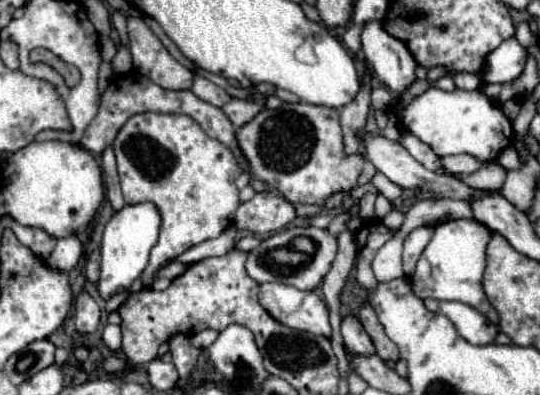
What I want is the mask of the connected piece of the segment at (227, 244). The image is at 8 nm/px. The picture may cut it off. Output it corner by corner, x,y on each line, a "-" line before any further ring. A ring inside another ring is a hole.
230,225
228,229
222,231
220,237
208,239
196,247
190,247
182,255
178,255
176,261
184,263
184,265
192,265
192,263
198,263
206,257
220,257
220,255
226,255
234,247
234,243
236,243
236,227

